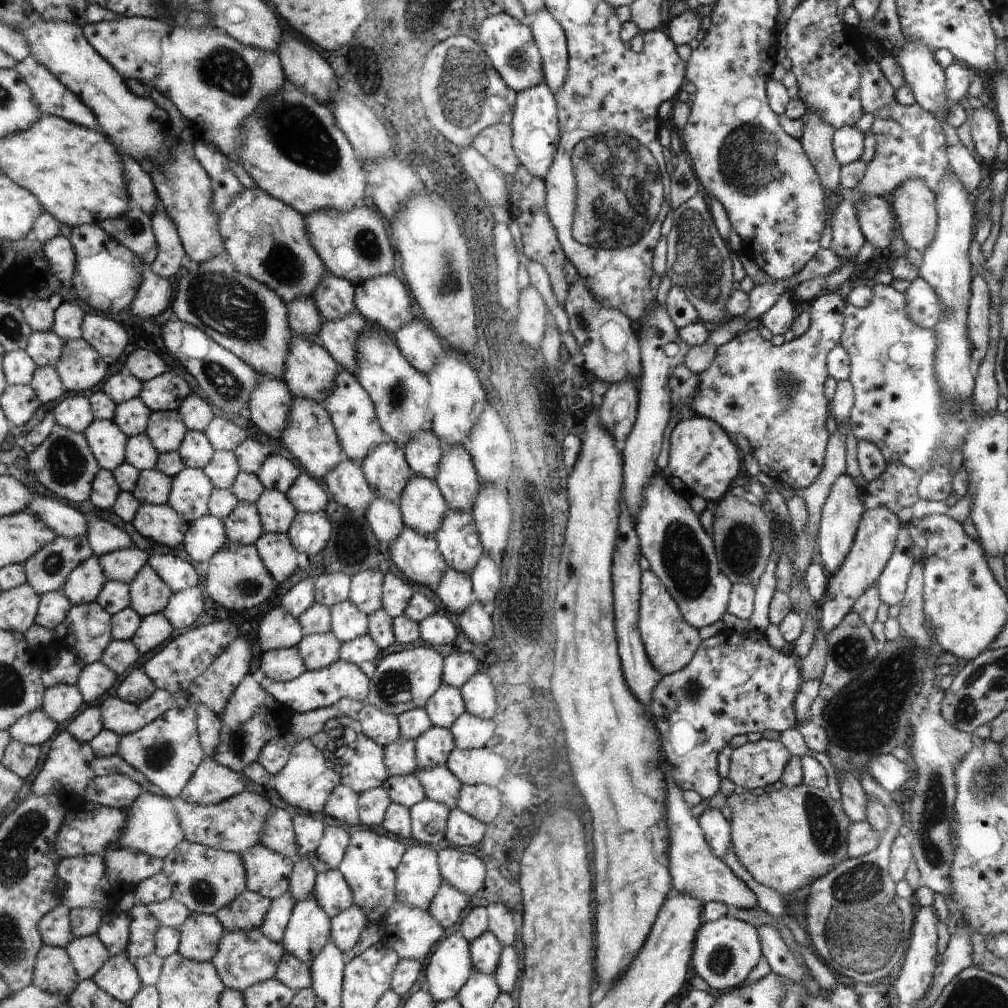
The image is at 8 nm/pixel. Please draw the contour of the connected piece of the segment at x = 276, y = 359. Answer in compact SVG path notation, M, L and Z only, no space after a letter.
M214 258L208 264L199 264L198 270L189 270L179 281L173 303L177 316L188 324L205 330L219 342L249 363L260 376L268 374L282 379L287 372L287 357L291 354L291 330L286 303L259 279L242 275L232 258Z

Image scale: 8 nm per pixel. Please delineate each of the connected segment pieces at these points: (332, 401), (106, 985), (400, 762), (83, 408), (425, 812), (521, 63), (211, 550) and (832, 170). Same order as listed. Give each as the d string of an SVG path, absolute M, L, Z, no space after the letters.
M342 369L338 374L335 381L335 390L326 399L325 407L330 412L331 421L338 432L346 460L352 460L352 462L361 465L369 455L387 441L388 436L383 427L380 426L371 395L367 393L367 390L364 390L363 386L360 386L358 379L349 370Z
M129 955L113 956L93 978L106 992L131 1004L143 989L143 978Z
M398 737L384 747L384 764L390 776L414 775L416 768L416 741Z
M80 395L66 397L57 405L54 413L58 423L79 433L85 433L97 419L92 401Z
M425 798L409 808L411 810L411 836L422 844L438 844L447 834L446 820L451 810L439 802Z
M504 12L487 15L478 28L478 42L483 46L488 58L491 58L495 69L499 71L510 90L520 94L524 90L542 84L540 52L538 52L539 48L536 48L534 32L528 24Z
M210 513L191 525L184 547L194 561L211 562L229 541L227 523Z
M810 112L806 118L808 118L806 128L799 141L803 143L804 150L810 156L822 184L836 194L842 189L840 180L842 164L835 155L833 142L835 127L824 122L818 112Z

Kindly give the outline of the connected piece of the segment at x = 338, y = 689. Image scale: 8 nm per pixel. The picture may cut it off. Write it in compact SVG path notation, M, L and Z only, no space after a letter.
M342 659L336 661L334 665L328 666L327 669L306 671L302 676L288 682L274 682L271 678L266 678L264 674L258 674L256 678L260 686L263 686L263 689L276 699L278 705L286 706L294 713L310 713L316 709L338 705L338 702L344 697L362 702L370 693L371 684L371 679L366 677L356 663L344 662Z

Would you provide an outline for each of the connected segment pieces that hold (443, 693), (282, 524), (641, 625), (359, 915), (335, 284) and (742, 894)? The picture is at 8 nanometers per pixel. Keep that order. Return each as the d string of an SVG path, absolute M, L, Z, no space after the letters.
M442 684L424 710L427 710L434 726L449 729L467 711L467 707L459 688Z
M268 489L255 505L263 519L263 532L287 533L294 524L298 511L292 506L291 499L279 490Z
M644 570L642 587L642 604L638 608L638 632L643 637L648 662L663 676L670 675L682 670L692 660L702 642L698 634L699 629L694 628L682 618L678 605L652 570Z
M354 905L331 918L330 938L345 952L345 957L346 952L360 940L360 934L368 928L368 921L364 910Z
M327 271L319 289L312 296L323 322L336 322L348 318L348 314L354 314L357 311L355 291L356 286L348 279L336 278Z
M668 773L667 788L667 822L671 828L671 874L674 886L678 892L695 895L704 902L716 901L726 904L728 907L735 906L739 909L755 908L759 905L756 894L747 884L739 880L734 872L720 859L706 842L702 829L698 824L699 819L692 814L690 804L684 800L683 791L672 780Z

